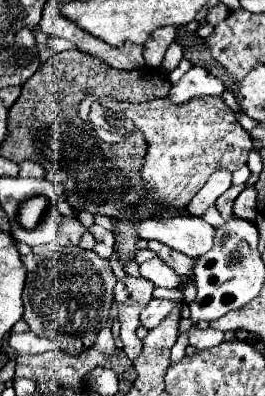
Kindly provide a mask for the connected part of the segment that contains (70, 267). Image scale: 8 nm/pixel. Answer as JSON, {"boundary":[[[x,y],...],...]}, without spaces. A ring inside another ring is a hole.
{"boundary":[[[67,246],[65,254],[29,254],[21,260],[27,268],[27,282],[23,290],[23,320],[29,324],[31,332],[55,340],[63,352],[73,356],[87,350],[107,322],[113,304],[113,286],[117,278],[109,260],[103,260],[95,252],[83,250],[79,246]]]}

